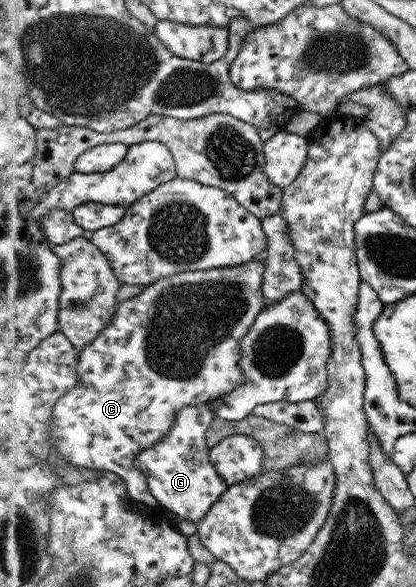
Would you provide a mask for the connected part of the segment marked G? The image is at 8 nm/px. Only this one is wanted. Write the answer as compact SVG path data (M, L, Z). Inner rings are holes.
M209 403L184 407L176 415L176 424L171 431L161 441L141 451L134 461L134 466L147 477L151 493L156 497L159 505L165 507L167 511L172 511L188 519L197 526L209 513L211 506L215 505L231 487L231 485L227 485L223 476L219 475L218 468L210 460L211 447L207 443L206 435L215 417Z

